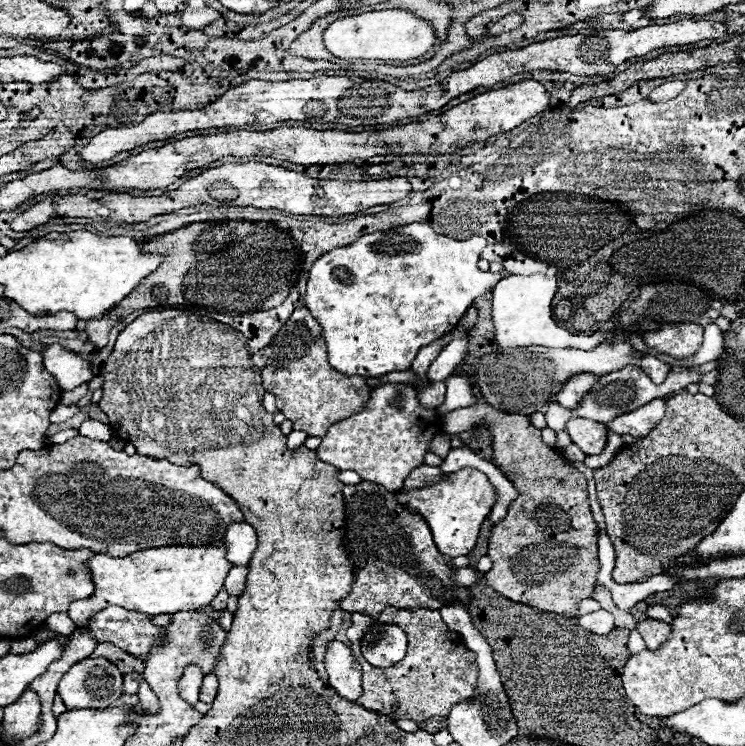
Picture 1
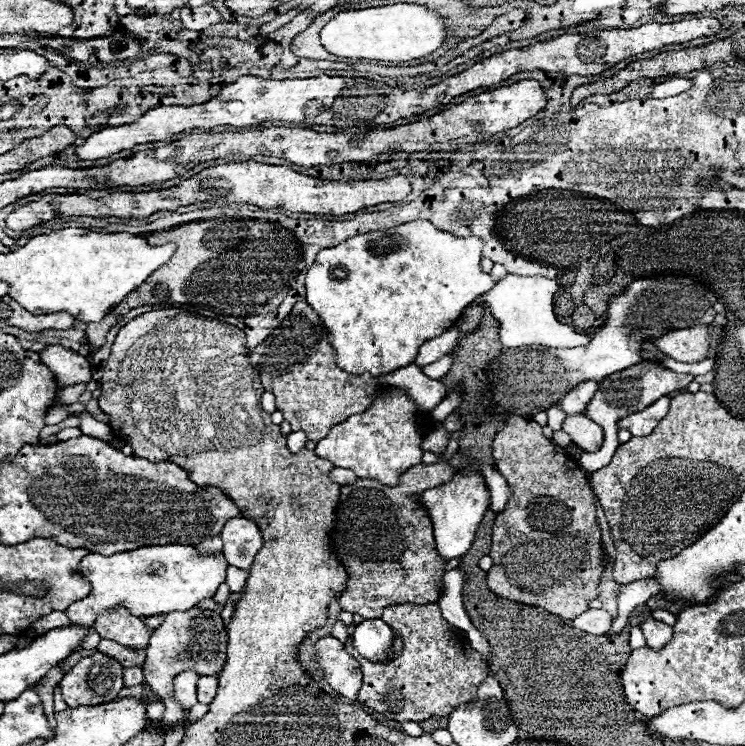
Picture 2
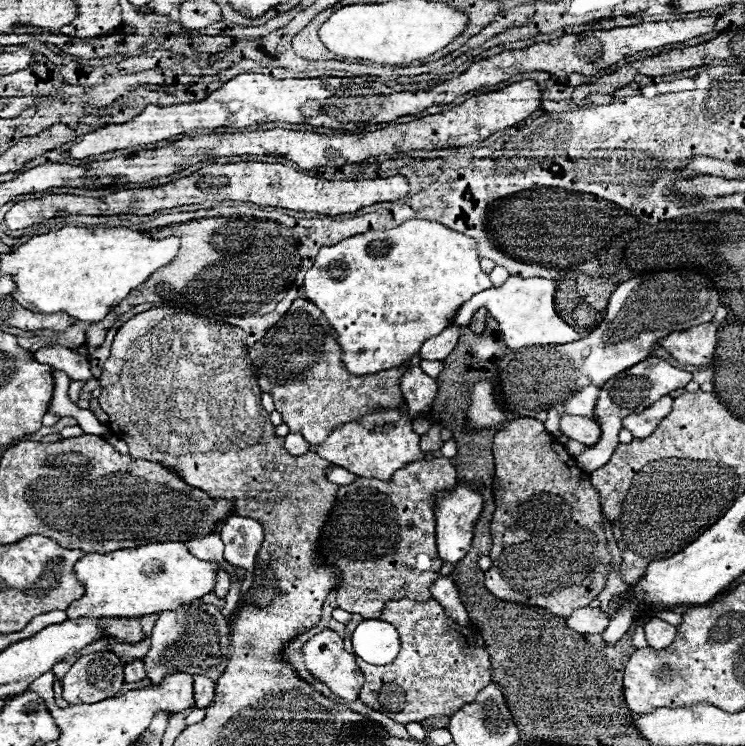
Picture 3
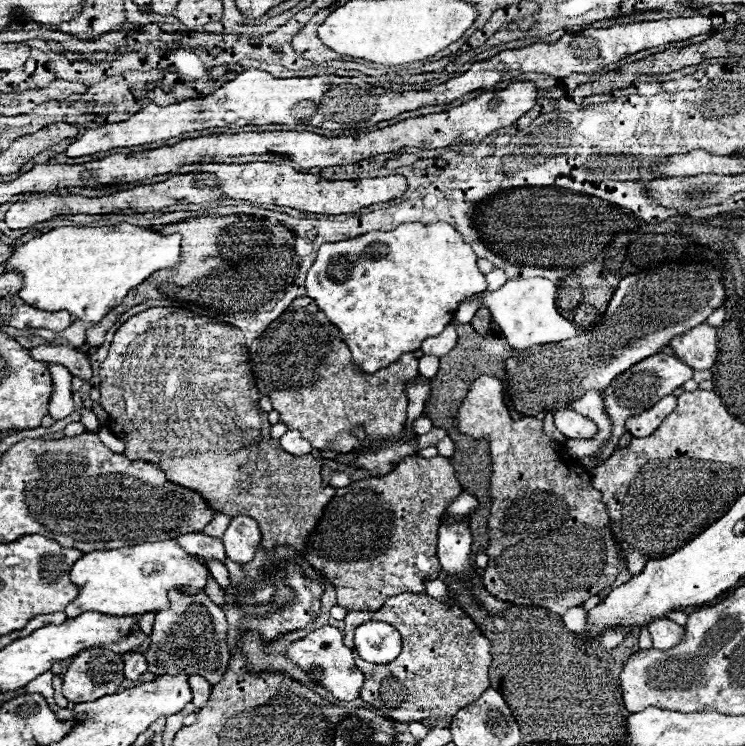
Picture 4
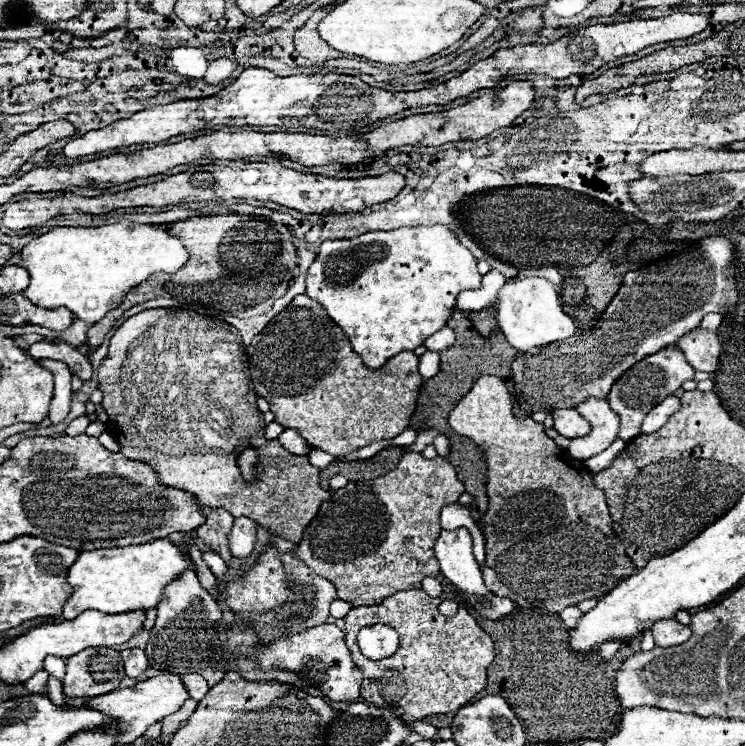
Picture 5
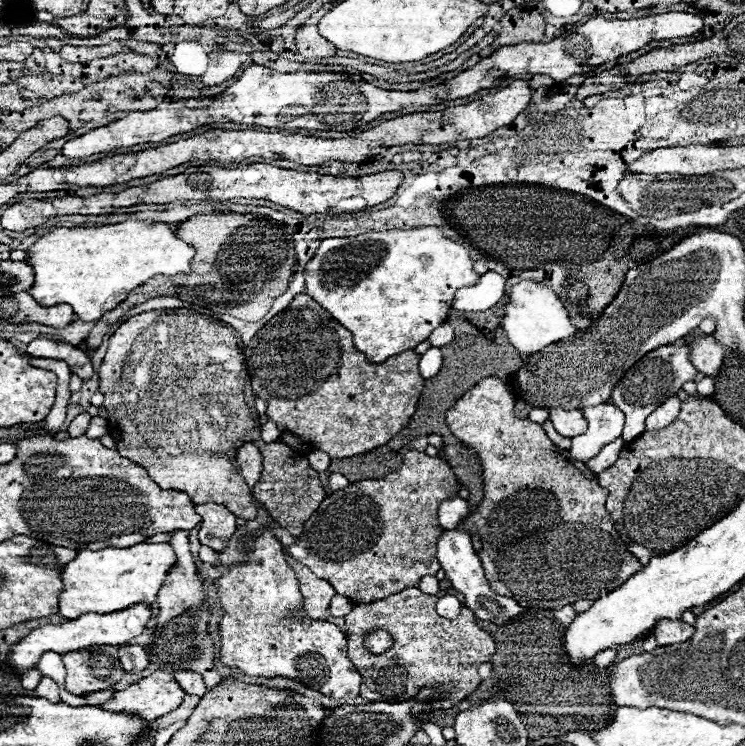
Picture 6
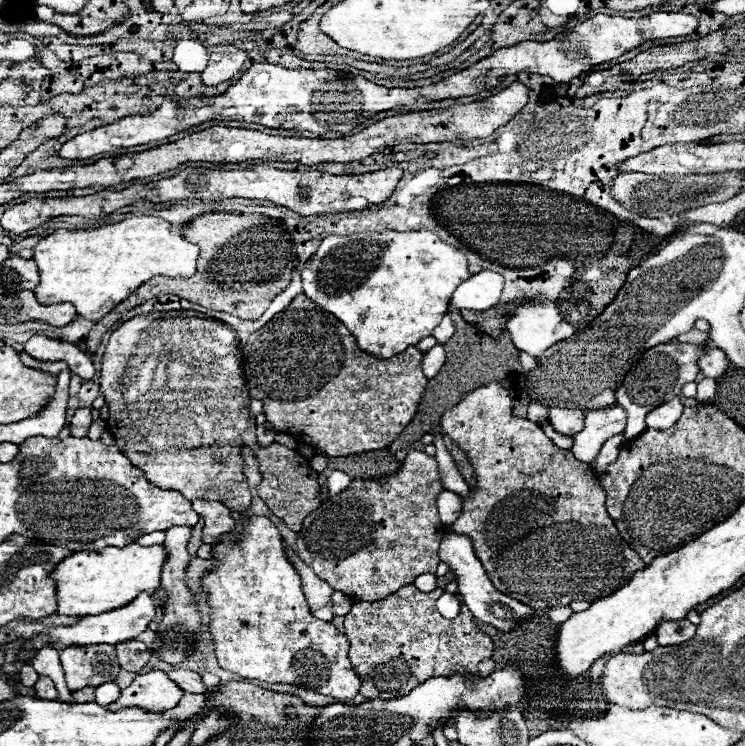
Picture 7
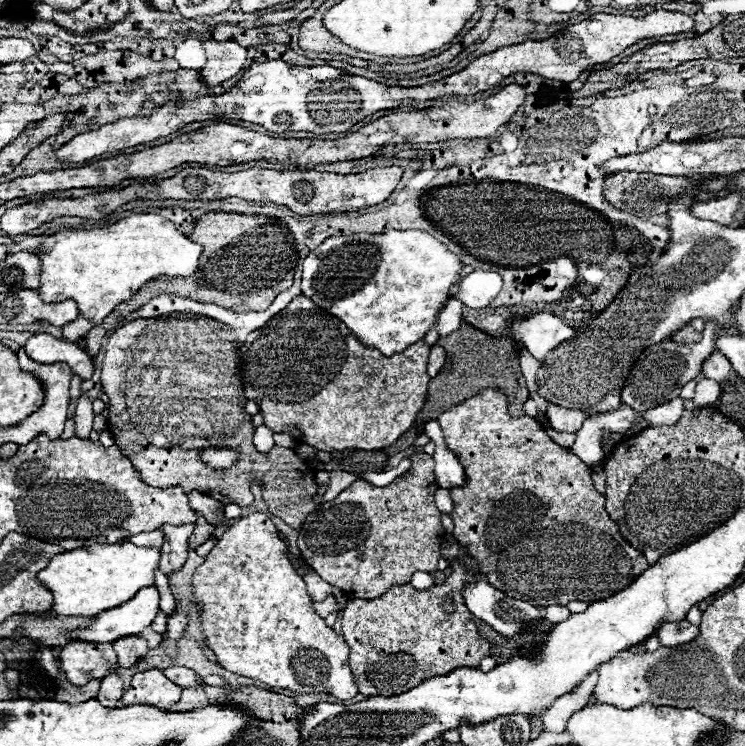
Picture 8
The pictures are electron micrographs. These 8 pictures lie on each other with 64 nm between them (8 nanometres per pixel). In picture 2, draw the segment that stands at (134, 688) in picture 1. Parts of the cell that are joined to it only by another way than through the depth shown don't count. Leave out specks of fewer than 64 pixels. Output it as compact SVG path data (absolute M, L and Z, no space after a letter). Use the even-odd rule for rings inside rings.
M132 666L132 668L124 670L124 686L136 686L142 682L144 682L144 674L142 674L140 666Z

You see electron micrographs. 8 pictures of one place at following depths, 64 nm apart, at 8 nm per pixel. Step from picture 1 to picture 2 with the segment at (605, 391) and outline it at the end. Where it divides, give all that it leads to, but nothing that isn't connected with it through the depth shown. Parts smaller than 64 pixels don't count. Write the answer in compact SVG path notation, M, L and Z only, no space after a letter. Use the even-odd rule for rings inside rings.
M646 360L640 364L630 366L628 370L616 372L608 378L604 378L598 386L598 392L594 394L592 402L586 408L586 416L590 416L594 422L598 422L604 428L604 442L602 442L602 460L594 460L594 462L610 462L610 458L614 456L614 450L620 446L618 442L618 420L634 414L638 410L644 410L646 406L654 404L658 398L674 392L674 390L682 390L686 388L690 382L694 380L692 374L678 374L668 370L666 366L662 366L660 362L654 360ZM552 406L552 408L548 410L548 426L550 426L552 430L560 430L564 418L566 418L566 414L564 414L558 406Z

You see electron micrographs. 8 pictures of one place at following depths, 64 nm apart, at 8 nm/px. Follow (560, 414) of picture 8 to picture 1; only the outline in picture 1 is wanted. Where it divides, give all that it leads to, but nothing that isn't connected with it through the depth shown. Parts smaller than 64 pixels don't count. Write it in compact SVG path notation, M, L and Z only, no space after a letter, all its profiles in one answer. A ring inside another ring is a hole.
M570 418L566 432L584 454L600 454L606 446L606 426L588 418Z

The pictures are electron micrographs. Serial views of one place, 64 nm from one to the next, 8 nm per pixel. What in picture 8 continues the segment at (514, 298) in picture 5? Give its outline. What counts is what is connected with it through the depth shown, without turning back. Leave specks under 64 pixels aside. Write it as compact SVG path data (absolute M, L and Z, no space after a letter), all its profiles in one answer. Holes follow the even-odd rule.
M550 312L534 314L512 324L516 340L536 358L546 360L546 354L574 336L574 330Z

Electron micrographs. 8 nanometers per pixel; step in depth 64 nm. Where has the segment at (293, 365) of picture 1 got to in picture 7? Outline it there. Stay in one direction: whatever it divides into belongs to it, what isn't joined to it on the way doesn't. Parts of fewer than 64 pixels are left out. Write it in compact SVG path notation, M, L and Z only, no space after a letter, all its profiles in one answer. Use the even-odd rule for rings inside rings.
M304 294L296 296L292 304L276 314L266 326L250 334L242 348L242 368L250 396L262 400L266 420L276 432L294 436L298 442L310 444L328 456L350 456L368 450L380 450L410 424L428 378L422 372L424 352L408 346L404 354L392 360L380 360L356 346L356 338L330 312L316 306Z

